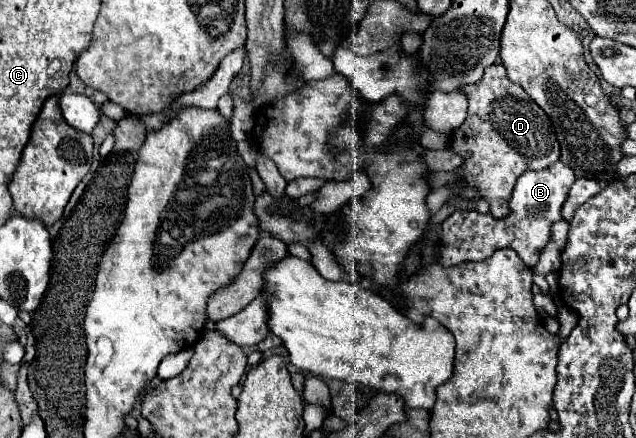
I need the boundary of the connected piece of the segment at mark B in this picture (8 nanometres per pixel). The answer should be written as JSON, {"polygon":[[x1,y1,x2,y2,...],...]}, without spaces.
{"polygon":[[561,160,543,170,523,172,515,184,515,190,509,198,507,218,495,218,493,214,477,214,475,210,455,210,445,222,439,240,439,262,443,266,455,266,465,260,485,260,495,250,513,248,519,258,533,268,539,262,543,248,551,240,551,226,559,220,563,202,571,184,577,180,575,172]]}

